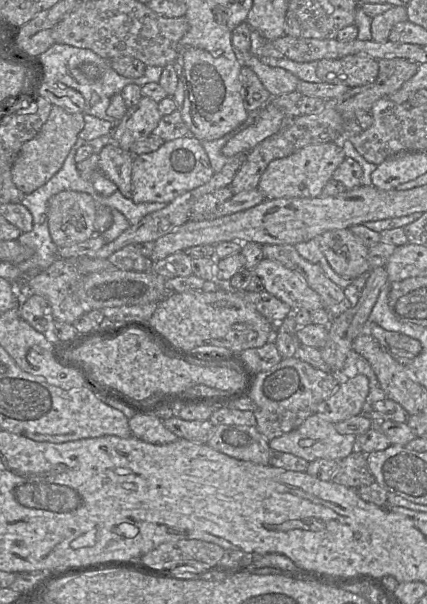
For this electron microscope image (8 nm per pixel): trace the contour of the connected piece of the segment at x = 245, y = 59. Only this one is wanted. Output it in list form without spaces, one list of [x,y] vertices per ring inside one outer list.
[[[234,50],[234,53],[240,65],[251,68],[272,97],[296,91],[299,79],[289,71],[261,63],[251,52]]]

